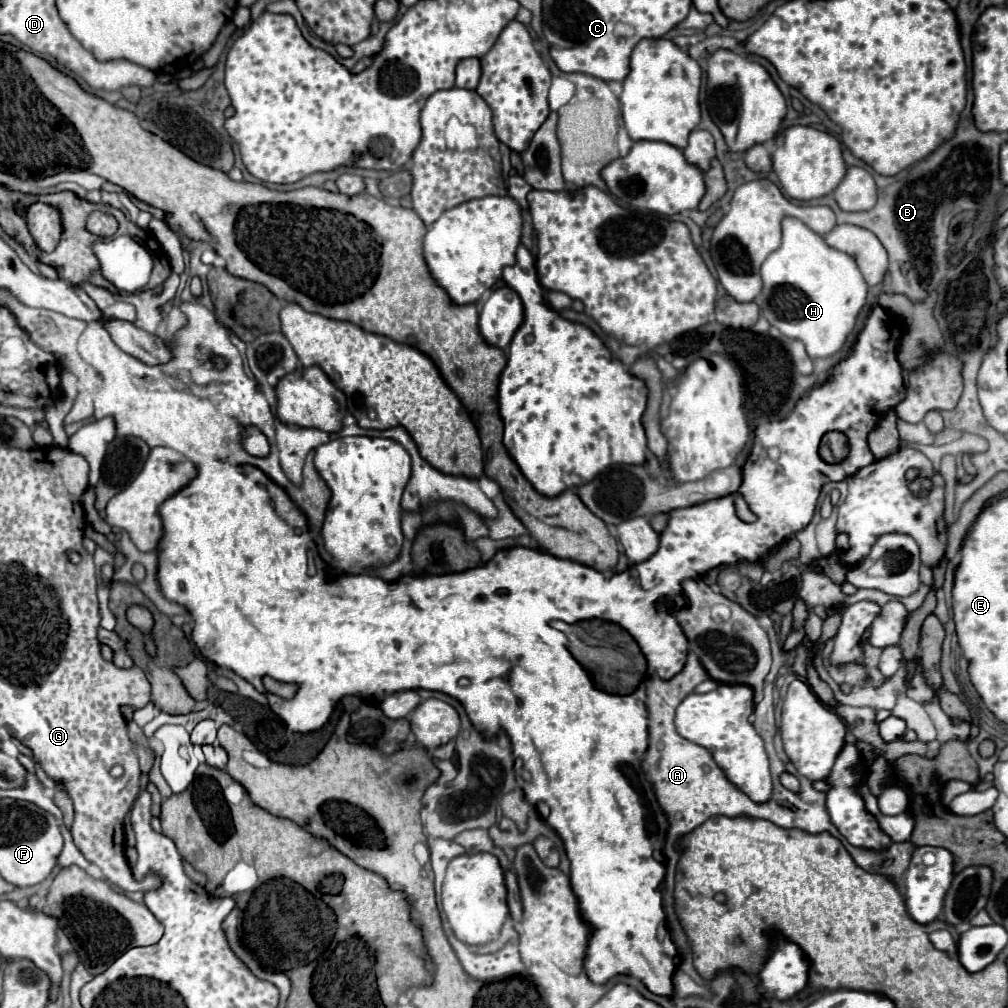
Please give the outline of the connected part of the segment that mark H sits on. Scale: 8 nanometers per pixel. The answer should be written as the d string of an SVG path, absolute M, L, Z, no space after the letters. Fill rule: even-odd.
M786 217L782 221L782 245L766 257L760 275L764 281L762 315L772 327L802 341L812 359L840 351L868 293L868 285L850 255L828 247L800 219Z

